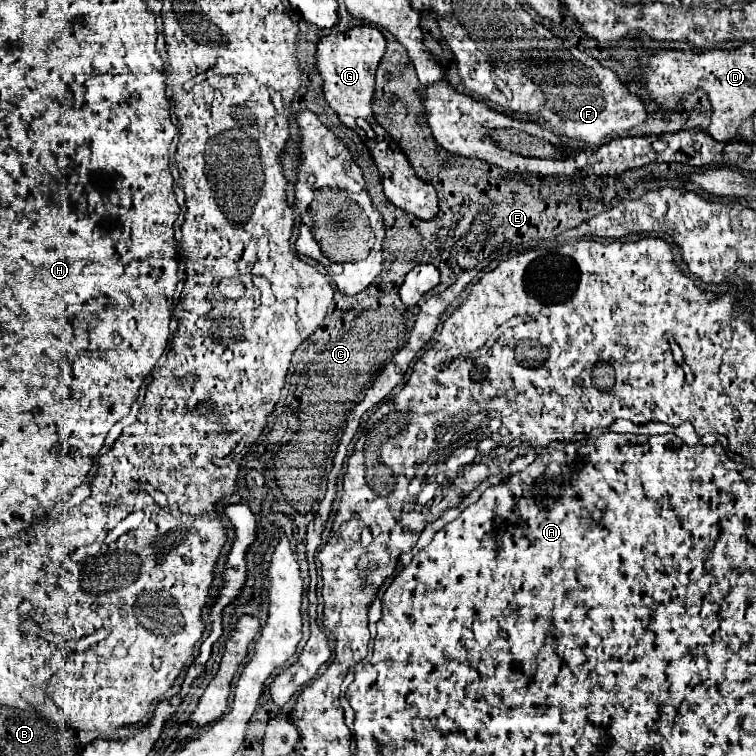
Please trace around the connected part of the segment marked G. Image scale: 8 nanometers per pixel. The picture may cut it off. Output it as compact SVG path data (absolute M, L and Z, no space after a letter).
M355 26L341 34L323 36L317 42L315 68L323 78L325 100L337 112L339 120L351 130L357 128L357 122L355 122L357 118L373 114L371 98L375 88L375 70L383 52L385 52L385 38L373 26Z

